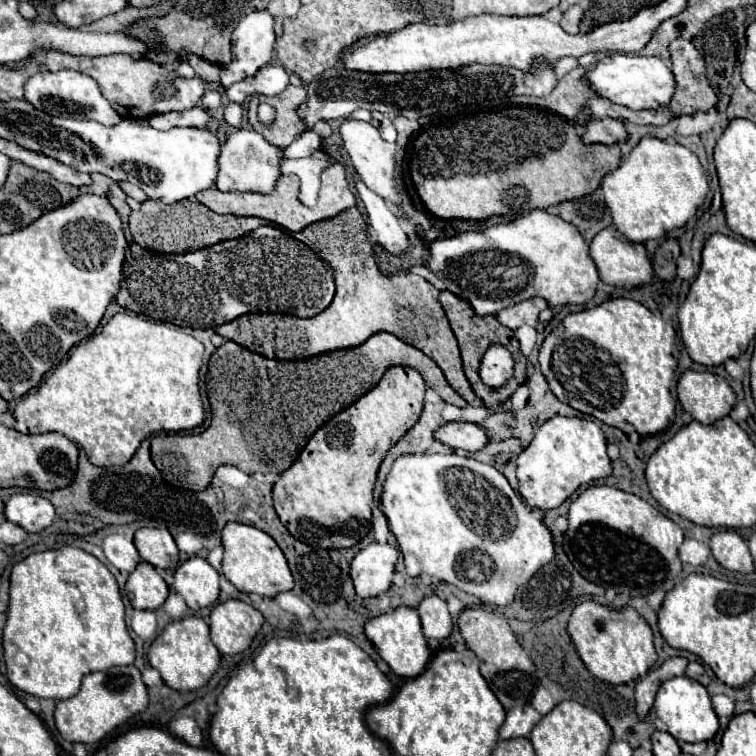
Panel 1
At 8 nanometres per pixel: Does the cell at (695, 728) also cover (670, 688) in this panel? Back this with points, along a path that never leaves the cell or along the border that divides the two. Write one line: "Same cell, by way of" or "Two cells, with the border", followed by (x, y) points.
Same cell, by way of (675, 699)

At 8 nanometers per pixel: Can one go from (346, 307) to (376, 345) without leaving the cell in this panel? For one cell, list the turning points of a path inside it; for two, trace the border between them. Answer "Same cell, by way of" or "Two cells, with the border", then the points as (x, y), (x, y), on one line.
Two cells, with the border (315, 356), (325, 352), (354, 348), (366, 342), (373, 334), (388, 332), (400, 338), (403, 342), (415, 346), (415, 348), (421, 350), (430, 358)

